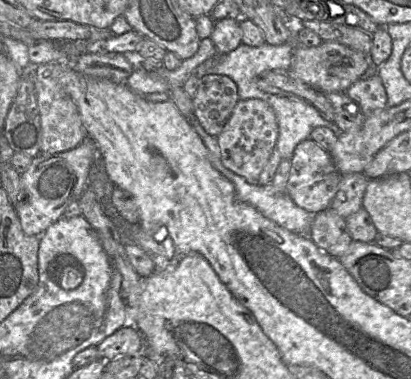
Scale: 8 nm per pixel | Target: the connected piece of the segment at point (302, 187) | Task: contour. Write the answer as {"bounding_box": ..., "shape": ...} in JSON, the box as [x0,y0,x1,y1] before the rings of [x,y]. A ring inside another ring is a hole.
{"bounding_box":[285,138,341,214],"shape":[[[308,138],[296,146],[290,162],[291,167],[285,193],[298,207],[313,214],[328,209],[341,180],[341,174],[330,153]]]}

